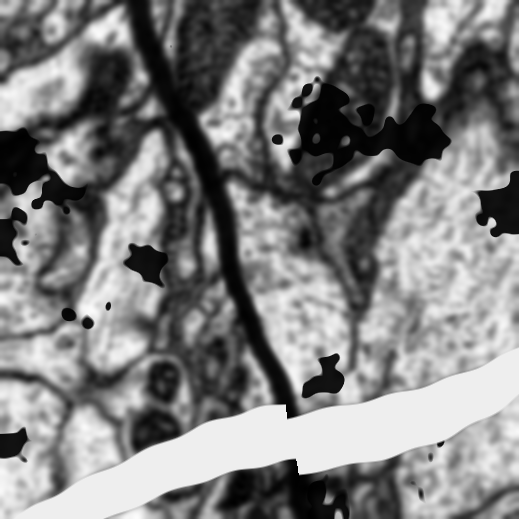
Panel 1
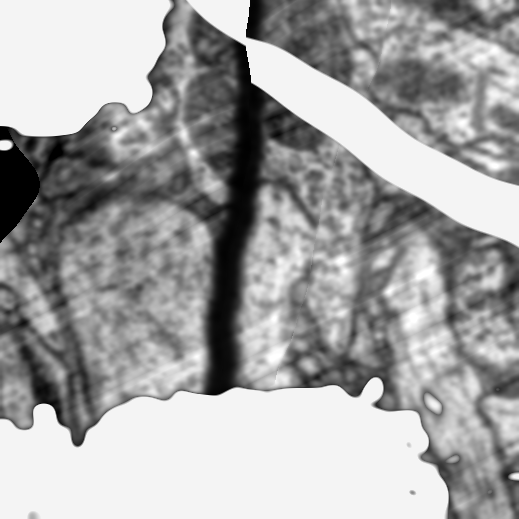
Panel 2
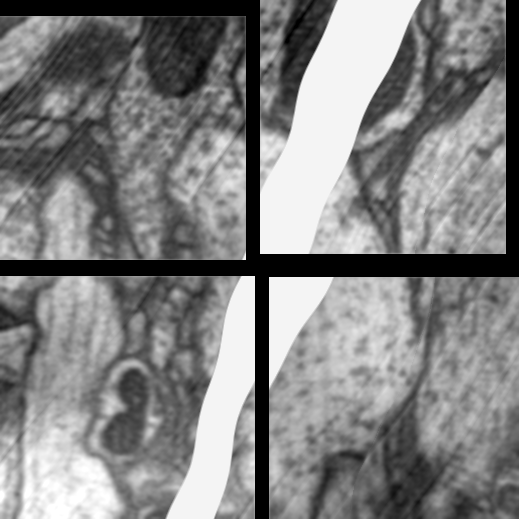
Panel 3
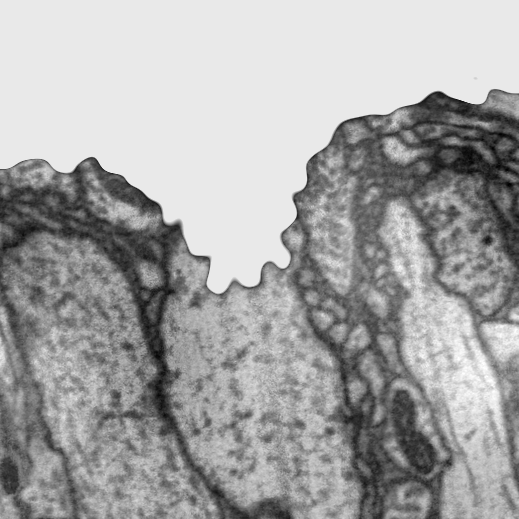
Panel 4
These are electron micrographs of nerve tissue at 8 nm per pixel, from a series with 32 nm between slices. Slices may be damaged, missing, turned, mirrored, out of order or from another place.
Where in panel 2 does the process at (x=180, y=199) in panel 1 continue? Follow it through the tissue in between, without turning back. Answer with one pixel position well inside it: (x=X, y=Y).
(x=381, y=261)

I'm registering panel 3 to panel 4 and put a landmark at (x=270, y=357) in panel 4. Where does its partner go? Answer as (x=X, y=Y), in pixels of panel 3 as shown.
(x=321, y=326)

